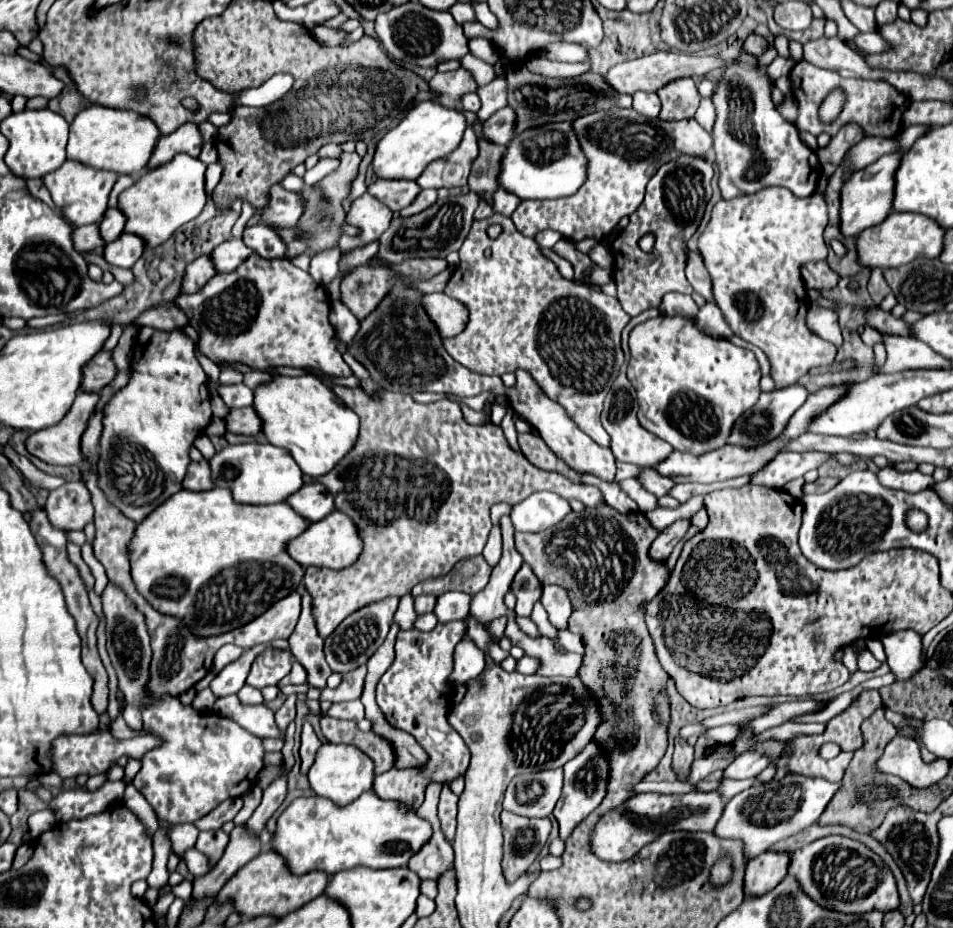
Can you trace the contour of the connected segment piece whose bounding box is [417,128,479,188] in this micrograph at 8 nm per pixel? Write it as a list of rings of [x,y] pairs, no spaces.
[[[469,128],[463,134],[463,140],[451,156],[445,156],[443,160],[433,160],[423,174],[417,178],[421,188],[459,188],[467,184],[467,176],[471,170],[471,162],[477,158],[477,138],[473,130]]]

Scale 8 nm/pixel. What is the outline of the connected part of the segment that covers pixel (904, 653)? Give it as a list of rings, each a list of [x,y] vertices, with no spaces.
[[[899,630],[883,636],[887,664],[897,680],[911,678],[921,668],[921,636],[913,630]]]

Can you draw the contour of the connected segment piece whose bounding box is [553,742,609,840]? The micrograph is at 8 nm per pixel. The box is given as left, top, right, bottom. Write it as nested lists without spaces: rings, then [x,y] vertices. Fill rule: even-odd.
[[[591,742],[585,746],[585,750],[581,754],[577,754],[573,760],[569,760],[565,766],[563,766],[563,772],[565,772],[565,784],[563,784],[563,792],[561,792],[561,798],[559,802],[555,804],[555,810],[553,810],[553,816],[557,818],[559,822],[559,832],[561,832],[561,838],[565,840],[571,830],[583,820],[587,818],[597,806],[599,802],[603,800],[605,796],[605,786],[607,786],[607,758],[603,752],[599,752],[599,748]]]

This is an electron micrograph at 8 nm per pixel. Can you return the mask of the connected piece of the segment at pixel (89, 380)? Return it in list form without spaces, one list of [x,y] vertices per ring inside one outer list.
[[[99,352],[95,356],[95,360],[91,360],[91,364],[87,364],[87,368],[83,368],[81,390],[99,392],[105,384],[109,384],[113,380],[115,374],[117,374],[117,368],[111,360],[111,352]]]

